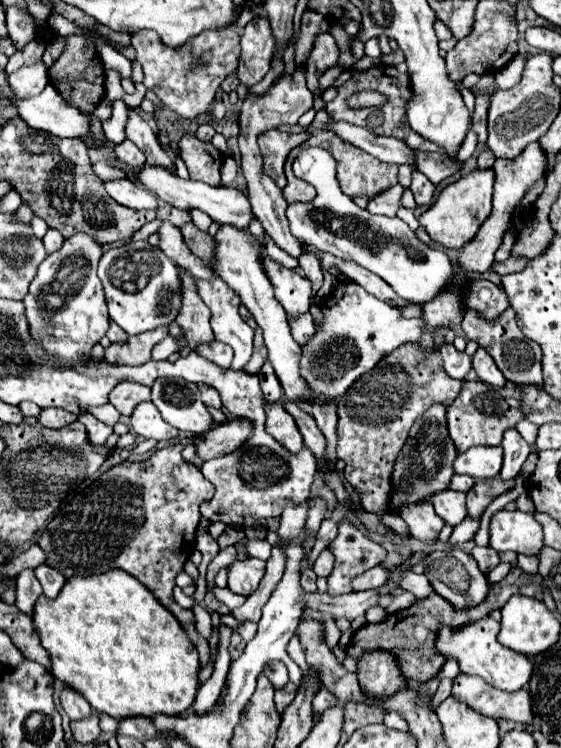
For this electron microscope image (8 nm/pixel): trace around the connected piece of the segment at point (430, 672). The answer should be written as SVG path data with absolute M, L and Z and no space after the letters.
M516 566L510 570L510 574L500 580L498 584L490 586L490 592L484 600L484 604L478 604L476 608L464 608L464 610L456 610L452 608L452 604L448 604L448 600L444 600L442 596L438 594L430 594L428 598L424 600L416 600L410 608L406 610L400 610L400 612L394 612L390 614L384 622L380 624L366 624L364 628L360 628L354 638L352 638L352 644L348 646L348 654L352 658L358 658L364 650L374 650L374 648L382 648L382 650L390 650L396 654L398 662L400 662L400 668L406 676L406 680L410 684L414 682L424 682L424 680L430 680L438 674L438 670L442 668L442 664L446 662L444 656L440 656L434 648L434 640L436 640L436 628L440 624L448 624L452 628L460 628L464 624L470 624L474 620L480 620L484 616L488 616L492 610L500 610L504 606L504 602L518 594L520 592L520 586L524 586L529 583L532 575L527 575Z

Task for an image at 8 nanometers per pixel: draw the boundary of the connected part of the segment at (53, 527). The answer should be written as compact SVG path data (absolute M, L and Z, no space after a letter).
M204 436L180 438L172 446L156 450L148 460L122 462L100 474L84 492L78 492L54 516L38 544L46 552L46 564L58 568L66 578L90 576L122 568L140 580L156 600L182 624L196 646L200 666L210 662L210 646L194 626L192 610L180 608L172 598L174 578L196 548L198 506L212 498L212 484L204 480L198 466L184 460L182 450L196 446Z

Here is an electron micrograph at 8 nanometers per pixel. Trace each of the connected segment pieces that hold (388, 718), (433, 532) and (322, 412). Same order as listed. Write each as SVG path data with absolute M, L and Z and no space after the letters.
M386 712L384 724L390 726L390 728L396 728L400 732L408 732L408 724L404 724L404 718L402 716L396 716L396 712Z
M422 500L416 504L404 504L398 510L400 518L408 524L414 538L424 542L434 542L438 532L444 526L444 520L434 512L430 500Z
M336 400L332 404L312 404L310 410L312 418L316 420L320 432L326 438L326 452L328 456L332 456L332 460L336 458L336 422L338 422L338 414L336 414Z

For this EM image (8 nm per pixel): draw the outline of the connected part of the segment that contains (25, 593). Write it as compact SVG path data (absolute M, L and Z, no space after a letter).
M26 568L18 574L18 582L16 582L16 606L18 610L32 614L34 602L38 600L38 596L42 594L42 586L38 582L38 578L34 576L32 568Z

